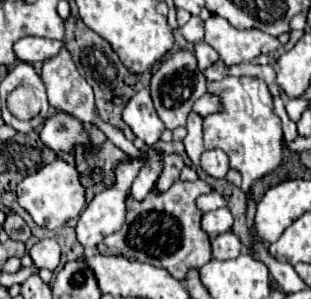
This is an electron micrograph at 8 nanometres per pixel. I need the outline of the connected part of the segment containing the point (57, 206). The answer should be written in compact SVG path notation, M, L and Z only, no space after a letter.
M61 159L45 165L43 169L39 169L33 175L27 175L27 179L23 179L17 185L17 201L19 201L19 205L31 215L31 219L39 227L45 227L45 229L57 229L57 227L77 219L79 213L87 205L85 193L87 193L85 175L81 175L75 165L65 163Z

